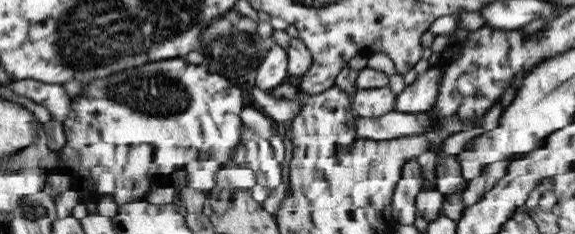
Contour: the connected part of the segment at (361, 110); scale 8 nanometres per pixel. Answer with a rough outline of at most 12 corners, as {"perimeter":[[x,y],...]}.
{"perimeter":[[388,86],[355,91],[358,117],[381,117],[394,109]]}

